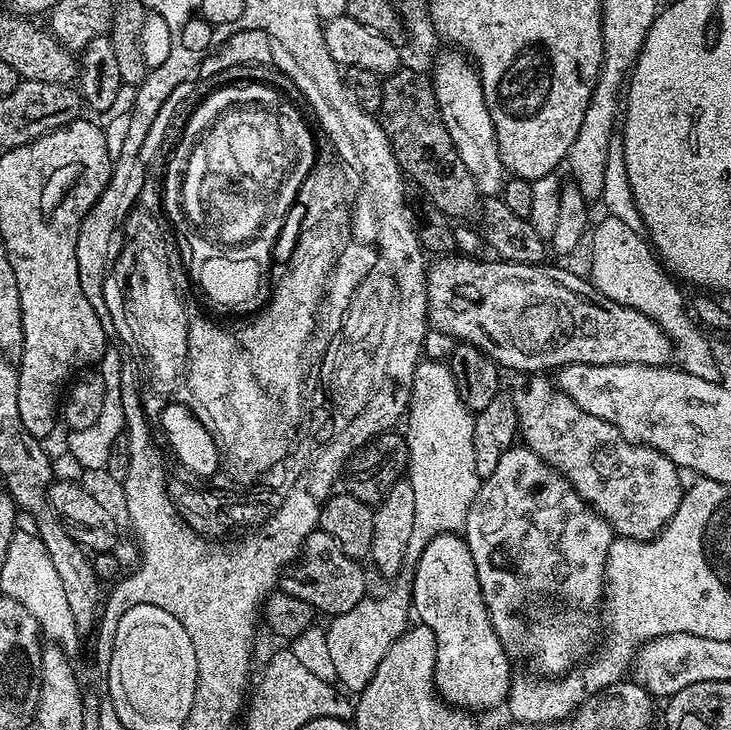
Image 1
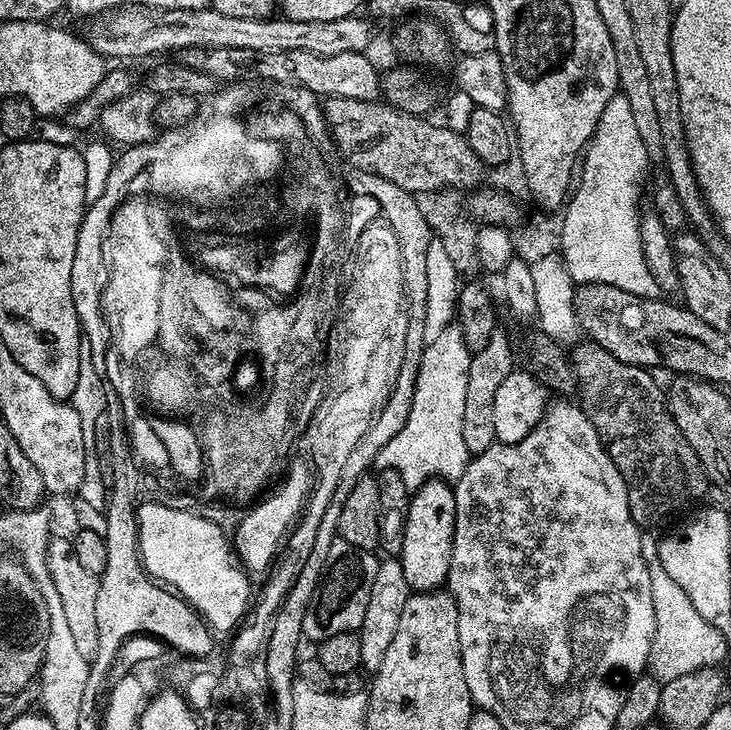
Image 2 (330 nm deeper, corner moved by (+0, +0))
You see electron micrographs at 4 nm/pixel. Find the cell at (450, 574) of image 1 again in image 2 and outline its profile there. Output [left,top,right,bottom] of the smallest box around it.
[398,478,456,589]

